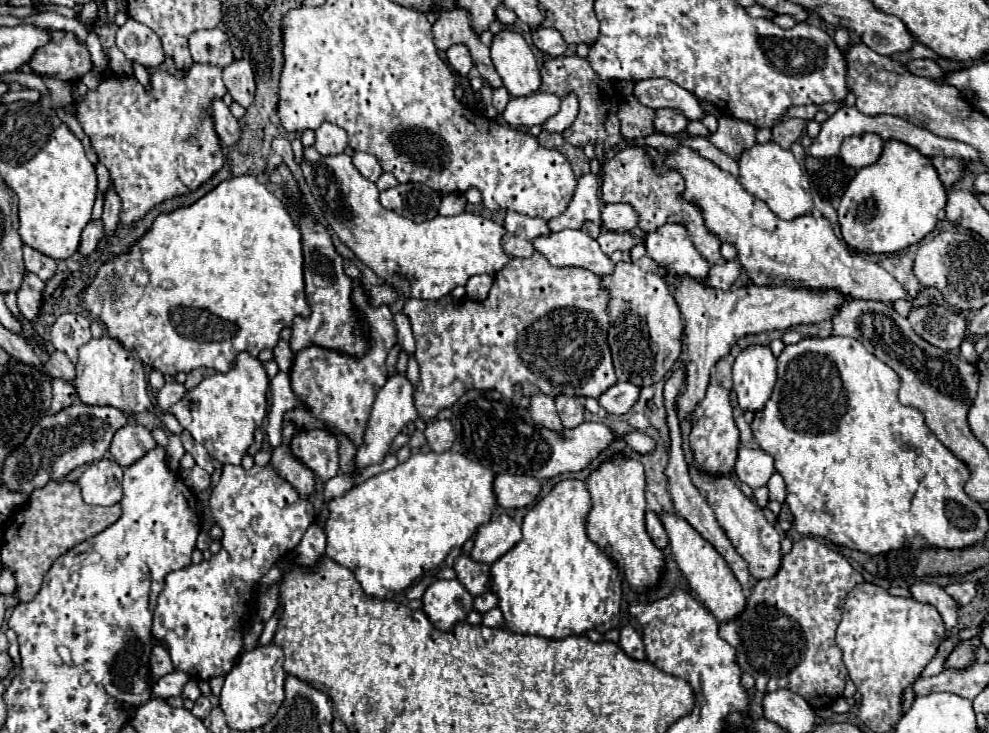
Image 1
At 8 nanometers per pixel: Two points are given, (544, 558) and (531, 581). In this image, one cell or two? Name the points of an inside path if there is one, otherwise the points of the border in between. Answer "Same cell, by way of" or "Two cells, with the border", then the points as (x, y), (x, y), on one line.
Same cell, by way of (523, 561), (523, 583)

